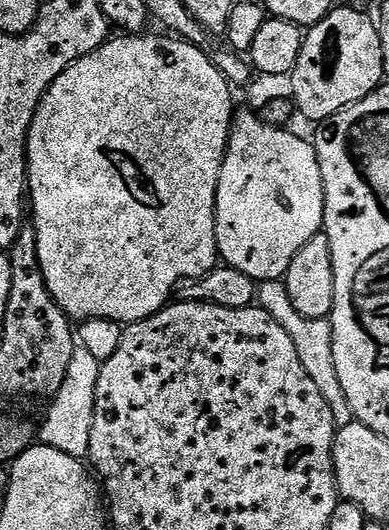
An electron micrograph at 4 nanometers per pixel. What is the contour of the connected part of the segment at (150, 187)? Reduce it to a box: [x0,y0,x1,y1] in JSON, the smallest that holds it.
[28,35,236,323]

